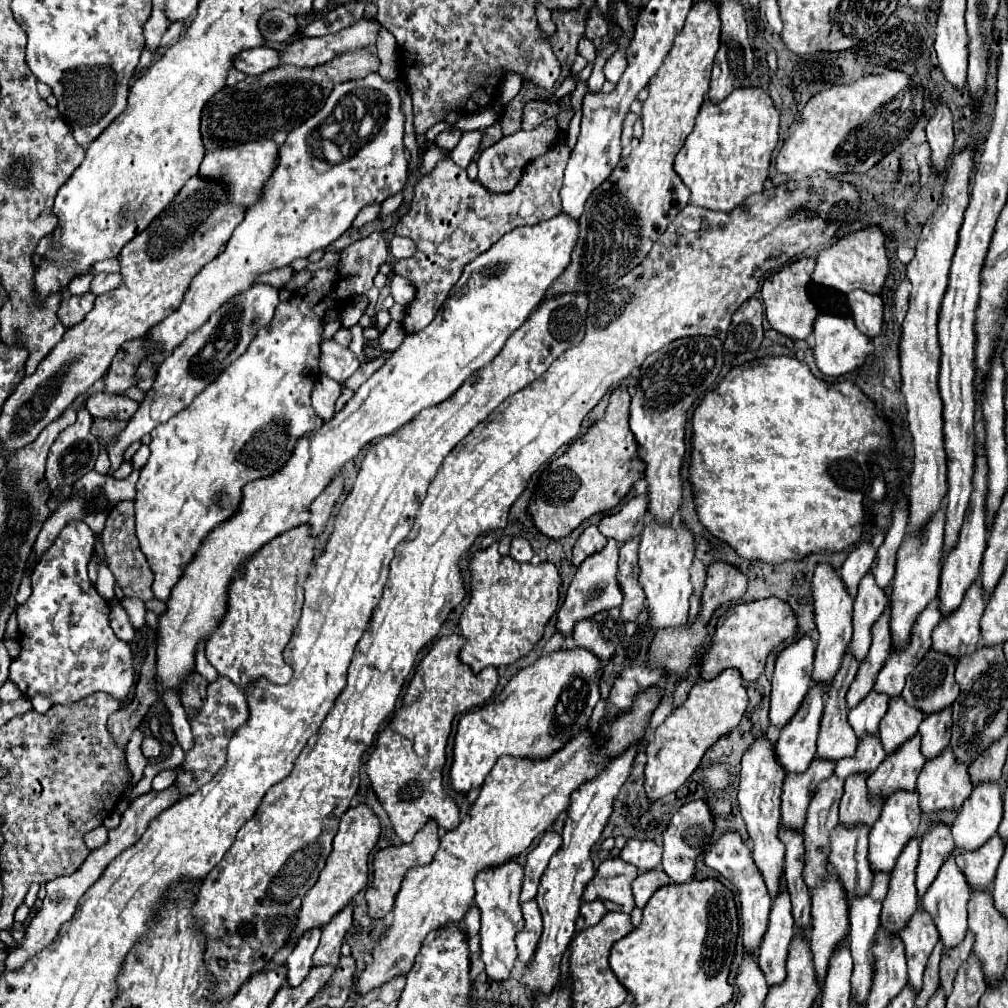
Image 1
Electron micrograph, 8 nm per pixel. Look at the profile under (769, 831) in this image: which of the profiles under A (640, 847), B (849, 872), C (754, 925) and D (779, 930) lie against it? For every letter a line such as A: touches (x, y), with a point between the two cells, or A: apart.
A: apart
B: apart
C: touches (759, 870)
D: touches (779, 886)

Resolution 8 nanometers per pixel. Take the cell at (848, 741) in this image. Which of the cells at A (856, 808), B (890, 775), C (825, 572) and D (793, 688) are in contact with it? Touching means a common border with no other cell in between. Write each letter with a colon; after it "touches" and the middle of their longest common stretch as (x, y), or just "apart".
A: apart
B: apart
C: touches (838, 670)
D: apart

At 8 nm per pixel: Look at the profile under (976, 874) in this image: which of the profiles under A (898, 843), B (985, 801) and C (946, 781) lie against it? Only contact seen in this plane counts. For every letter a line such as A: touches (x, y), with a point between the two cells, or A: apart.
A: apart
B: touches (979, 846)
C: apart

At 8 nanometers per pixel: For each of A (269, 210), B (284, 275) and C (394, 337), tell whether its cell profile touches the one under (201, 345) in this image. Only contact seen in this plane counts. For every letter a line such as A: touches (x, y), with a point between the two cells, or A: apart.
A: touches (195, 330)
B: touches (268, 284)
C: apart

